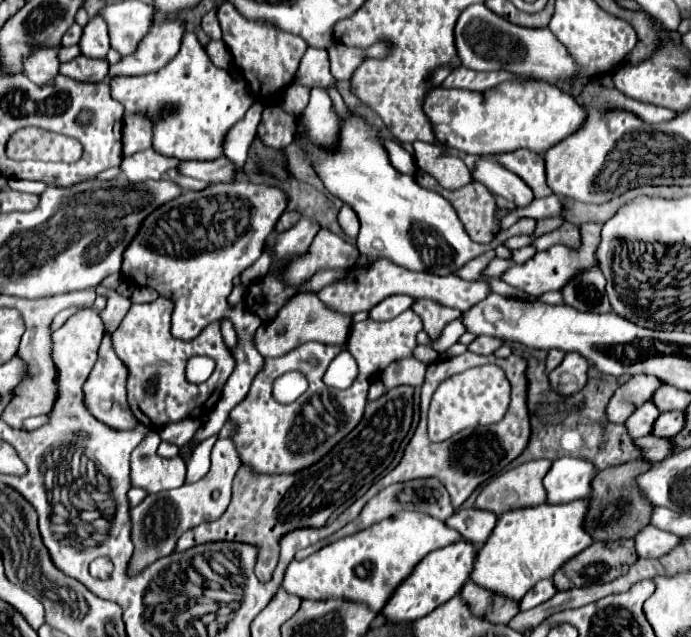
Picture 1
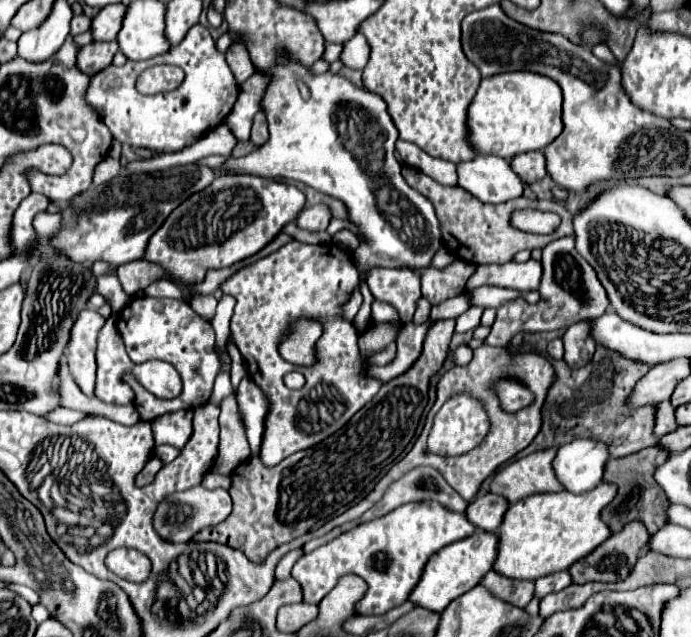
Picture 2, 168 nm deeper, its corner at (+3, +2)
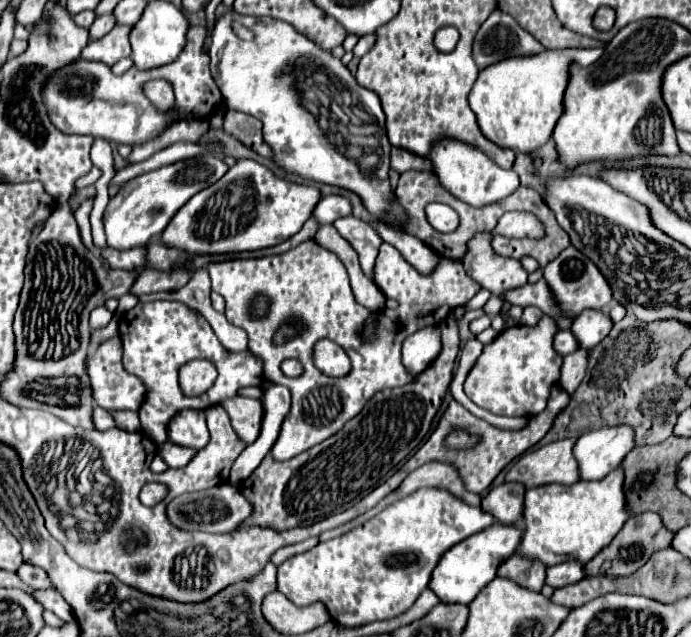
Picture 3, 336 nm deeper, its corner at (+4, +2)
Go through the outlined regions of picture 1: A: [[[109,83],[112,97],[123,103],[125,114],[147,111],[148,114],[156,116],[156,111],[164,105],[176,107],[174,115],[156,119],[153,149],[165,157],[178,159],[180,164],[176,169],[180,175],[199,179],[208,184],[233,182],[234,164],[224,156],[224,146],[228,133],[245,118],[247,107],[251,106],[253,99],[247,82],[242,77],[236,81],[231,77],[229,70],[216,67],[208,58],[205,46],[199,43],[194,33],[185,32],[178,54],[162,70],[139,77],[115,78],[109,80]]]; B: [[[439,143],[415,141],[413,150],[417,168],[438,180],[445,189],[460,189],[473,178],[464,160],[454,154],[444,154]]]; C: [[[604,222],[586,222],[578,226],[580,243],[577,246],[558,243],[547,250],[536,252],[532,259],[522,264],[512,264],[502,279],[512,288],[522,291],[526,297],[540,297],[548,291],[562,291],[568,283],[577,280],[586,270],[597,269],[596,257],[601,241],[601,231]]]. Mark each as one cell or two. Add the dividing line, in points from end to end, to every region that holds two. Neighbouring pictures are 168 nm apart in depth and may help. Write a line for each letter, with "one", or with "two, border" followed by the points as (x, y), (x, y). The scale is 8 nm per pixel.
A: two, border (223, 156), (209, 160), (184, 159), (180, 161)
B: one
C: one

